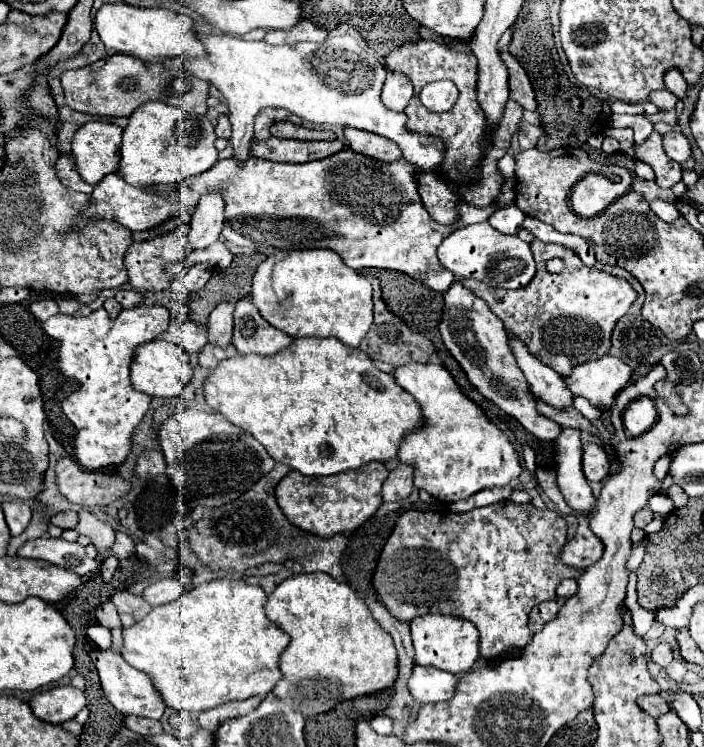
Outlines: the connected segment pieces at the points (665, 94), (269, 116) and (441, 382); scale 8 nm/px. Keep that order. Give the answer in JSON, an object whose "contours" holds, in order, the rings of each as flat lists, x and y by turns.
{"contours":[[[660,89,660,91,652,91,652,93,650,93,650,101,652,101,656,107,660,107,662,111,666,111,666,109,674,109,678,97,676,97,674,93,670,93,668,89]],[[266,107,256,115,254,123,254,136,258,141,266,141,270,137,270,127,274,123,286,121,292,113,286,109,276,109,276,107]],[[410,361,396,367,392,375,402,389,420,401,428,421,420,433,412,433,412,437,404,439,398,453,398,459,414,469,414,487,450,503,488,487,508,485,512,479,520,477,520,459,510,439,460,391,446,367]]]}

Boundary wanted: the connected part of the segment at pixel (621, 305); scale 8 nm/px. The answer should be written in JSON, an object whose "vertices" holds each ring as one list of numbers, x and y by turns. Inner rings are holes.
{"vertices":[[534,239,530,247,536,259,536,275,526,287,506,291,488,287,476,279,464,279,462,283,472,287,472,291,488,303,492,313,528,343,532,355,540,357,542,363,552,367,558,375,566,377,572,365,608,355,612,329,616,321,628,313,636,293,626,279,618,279,596,267,586,267,576,253,562,245,546,245],[552,257,562,257,566,263,566,269,558,275,546,271,546,261]]}

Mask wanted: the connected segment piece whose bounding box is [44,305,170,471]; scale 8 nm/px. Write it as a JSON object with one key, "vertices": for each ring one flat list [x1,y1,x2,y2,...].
{"vertices":[[142,305,124,309,118,317,108,317,106,309,96,309,86,317,56,313,44,321,50,337,60,339,60,371,80,381,80,389,62,401,62,411,78,429,74,437,74,457,92,471,120,465,130,453,130,437,150,407,146,393,138,393,130,383,130,363,134,349,156,339,168,329,170,313,162,305]]}

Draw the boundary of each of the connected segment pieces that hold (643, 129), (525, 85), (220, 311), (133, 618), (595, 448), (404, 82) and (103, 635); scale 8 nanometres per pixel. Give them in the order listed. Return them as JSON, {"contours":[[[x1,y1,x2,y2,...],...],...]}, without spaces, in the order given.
{"contours":[[[612,115,610,117,612,127,632,127,634,129,634,143,644,143,648,135,654,131,654,125,642,117,642,115]],[[500,53,502,61,508,67,508,85,510,85,510,99,514,99,518,105,522,105,528,111,536,111,536,99,534,99,534,89,530,85,530,79,522,65,508,53]],[[218,305,208,319,208,343,216,345,216,347,228,347,232,345,232,331,234,331,234,323,232,323,232,313,234,313,234,305]],[[116,591,112,595,112,603,118,609,120,621,124,627,134,625,136,621,140,621,152,607,148,605,148,601,144,601,142,595,132,595,128,591]],[[582,445,582,471,588,481,604,481,610,473,610,457,602,445]],[[384,65,384,69,386,69,386,83,384,83,384,87,382,87,382,103,388,107,388,109,392,109,392,111,404,111,406,109,406,105,410,103,410,99,412,99,412,81,404,75,404,73,398,73,398,71,394,71,394,69,388,69,386,65]],[[92,625,88,628,88,637,96,643,99,649,109,649,112,644,112,635,110,629,102,627,102,625]]]}

